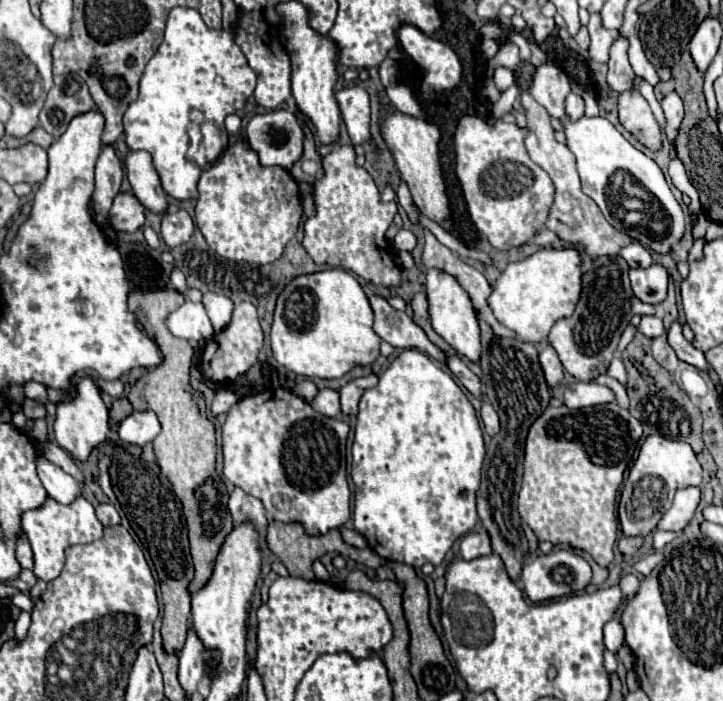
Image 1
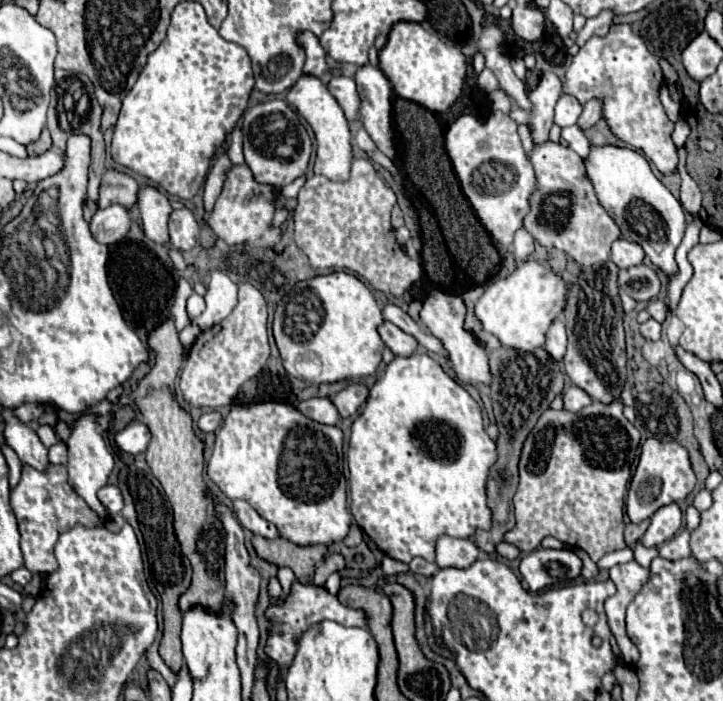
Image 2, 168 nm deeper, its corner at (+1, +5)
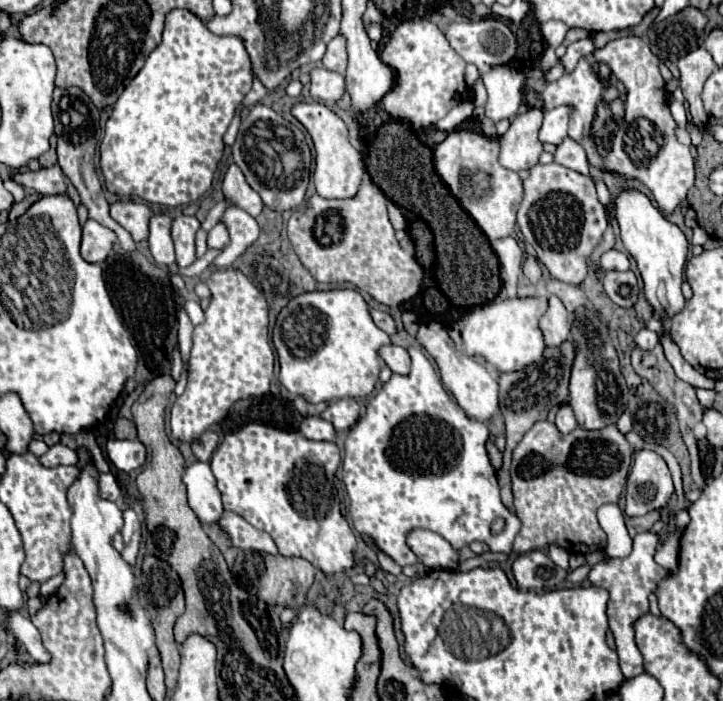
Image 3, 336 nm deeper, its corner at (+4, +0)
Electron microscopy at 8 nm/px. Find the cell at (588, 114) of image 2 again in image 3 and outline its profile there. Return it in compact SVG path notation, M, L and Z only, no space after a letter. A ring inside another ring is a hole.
M569 137L557 147L553 161L559 163L561 167L567 167L567 169L577 171L581 175L589 175L589 163L587 163L583 147Z

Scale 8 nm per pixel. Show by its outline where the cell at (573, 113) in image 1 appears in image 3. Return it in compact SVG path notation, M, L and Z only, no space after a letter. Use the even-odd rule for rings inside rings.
M557 107L551 111L545 111L543 125L539 129L539 141L559 145L567 137L567 121L569 121L569 107Z

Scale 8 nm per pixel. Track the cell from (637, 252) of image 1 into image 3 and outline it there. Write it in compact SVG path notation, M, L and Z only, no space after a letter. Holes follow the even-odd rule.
M611 249L611 251L601 255L601 267L605 271L611 271L611 269L613 271L627 271L629 269L629 257L625 253L621 253L621 251Z

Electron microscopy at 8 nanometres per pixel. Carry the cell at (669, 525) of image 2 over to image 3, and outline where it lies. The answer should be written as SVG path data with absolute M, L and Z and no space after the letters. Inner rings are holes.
M645 531L633 537L633 551L625 559L603 559L601 563L595 563L587 575L587 581L595 587L603 587L609 591L609 627L615 635L617 643L617 653L619 653L619 663L625 679L631 679L643 671L643 657L641 651L635 645L635 629L633 623L649 613L649 595L657 587L657 581L667 575L667 569L655 563L653 555L657 549L659 537Z

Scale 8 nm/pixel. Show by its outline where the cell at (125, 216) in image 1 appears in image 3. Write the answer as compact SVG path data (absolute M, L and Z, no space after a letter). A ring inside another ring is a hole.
M87 219L81 235L81 255L83 259L87 259L87 263L103 263L111 253L115 241L117 235L111 229L93 219Z

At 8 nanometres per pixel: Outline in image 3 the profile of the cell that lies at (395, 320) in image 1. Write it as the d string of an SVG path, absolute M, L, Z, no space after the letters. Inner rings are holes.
M395 345L383 347L383 349L379 351L379 355L381 355L381 359L385 361L385 365L387 365L393 373L407 375L409 365L411 365L411 359L409 359L409 355L407 355L407 351L405 351L403 347L395 347Z

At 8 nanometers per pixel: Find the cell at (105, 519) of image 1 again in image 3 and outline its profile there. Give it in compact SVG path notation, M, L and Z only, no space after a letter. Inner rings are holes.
M99 473L97 481L99 481L99 493L101 493L103 499L119 501L121 489L119 489L119 485L117 485L117 481L115 481L115 477L111 473Z

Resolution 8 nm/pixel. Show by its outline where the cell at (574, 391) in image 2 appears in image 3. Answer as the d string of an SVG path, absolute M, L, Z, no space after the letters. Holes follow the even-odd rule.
M569 405L559 407L557 419L555 419L555 427L559 429L559 433L561 433L561 435L569 435L569 433L577 427L575 415L573 415L573 411L571 411L571 407L569 407Z

